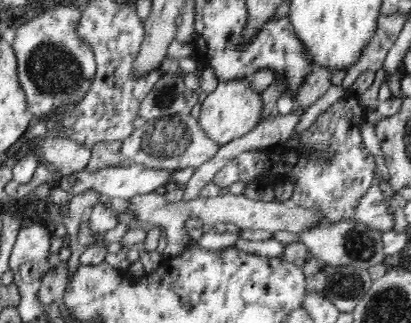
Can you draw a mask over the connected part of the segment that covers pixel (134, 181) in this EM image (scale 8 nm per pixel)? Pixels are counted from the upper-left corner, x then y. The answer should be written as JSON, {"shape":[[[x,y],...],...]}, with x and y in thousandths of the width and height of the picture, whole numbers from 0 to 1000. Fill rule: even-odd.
{"shape":[[[292,511],[251,520],[251,526],[236,526],[236,533],[204,523],[173,542],[153,542],[144,582],[158,588],[173,610],[226,588],[226,594],[238,594],[253,610],[314,619],[328,607],[343,607],[343,601],[387,594],[389,585],[399,591],[416,576],[416,545],[421,545],[421,529],[409,523],[367,523],[348,511],[321,511],[309,520]]]}

